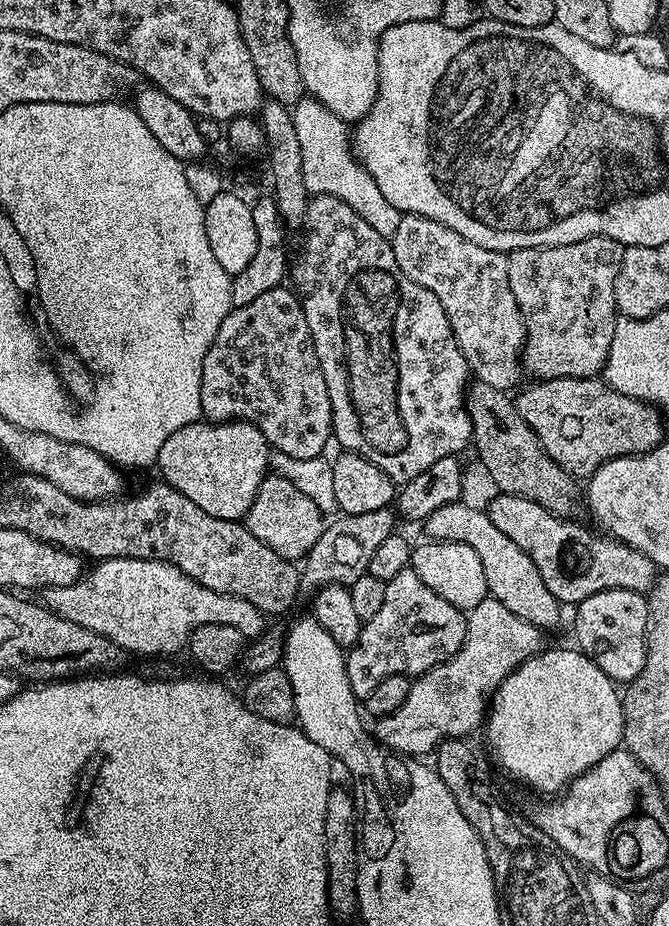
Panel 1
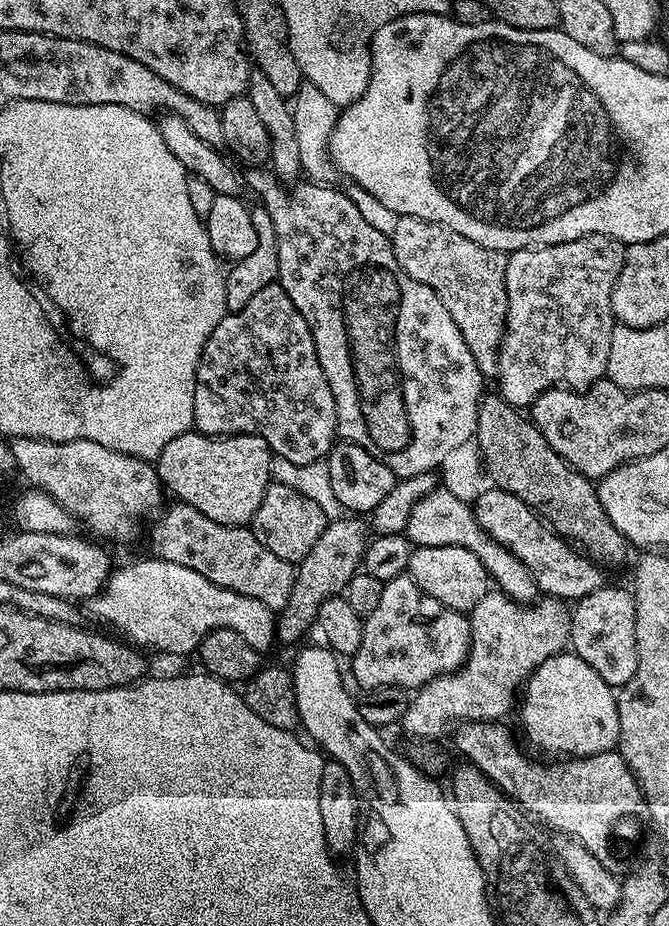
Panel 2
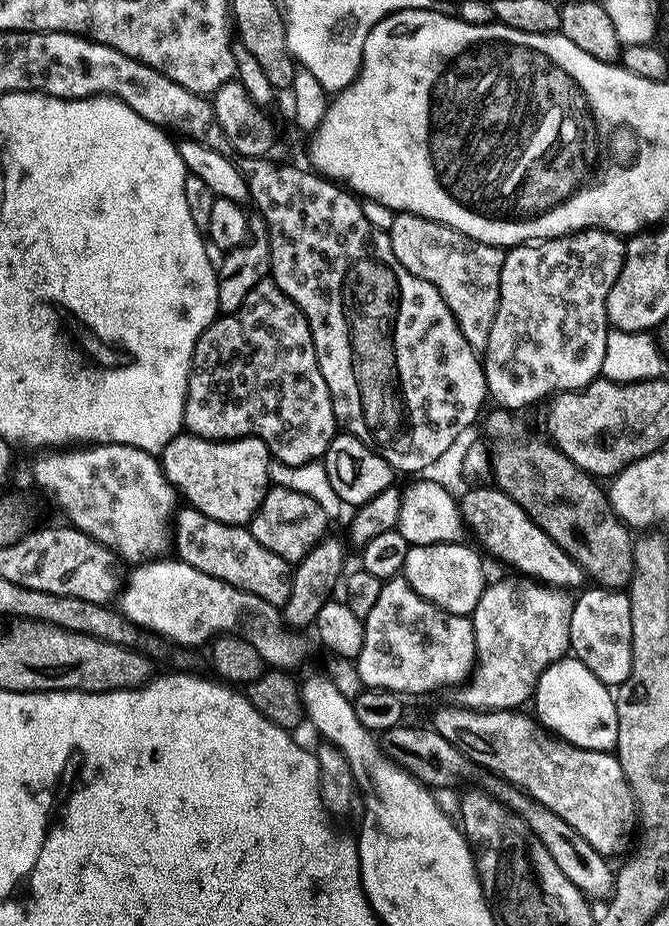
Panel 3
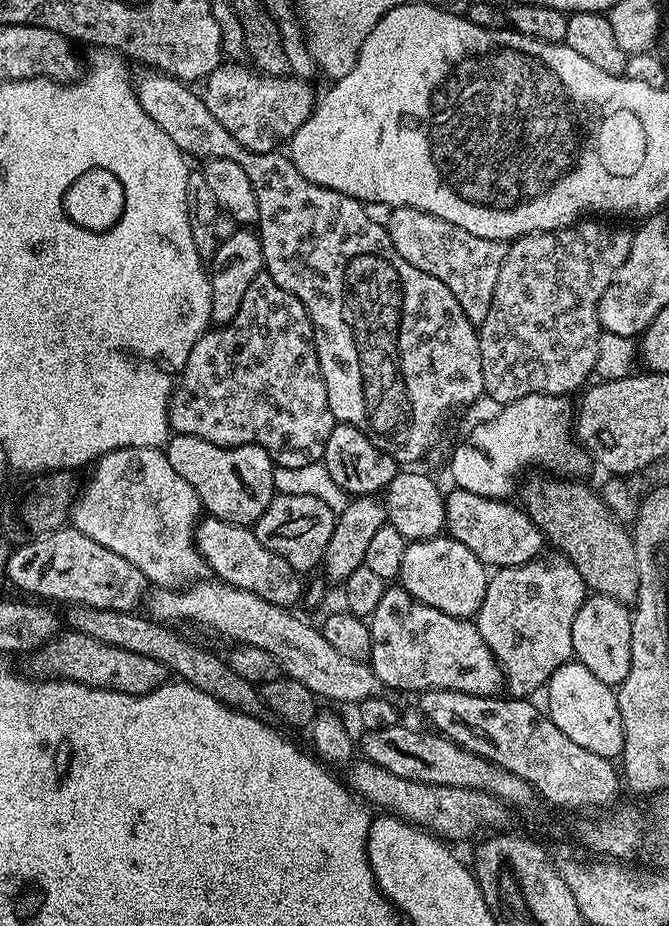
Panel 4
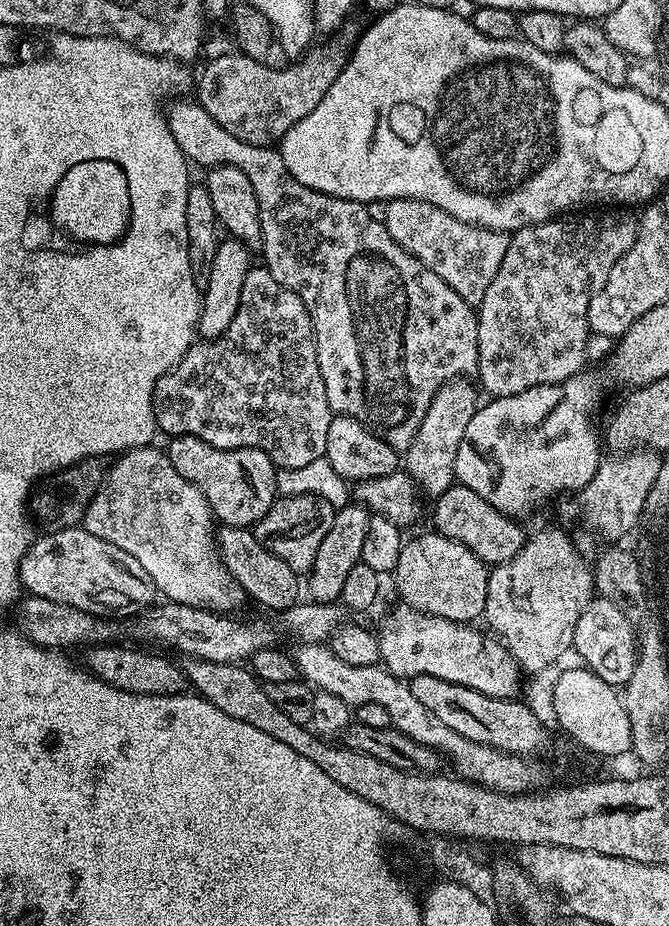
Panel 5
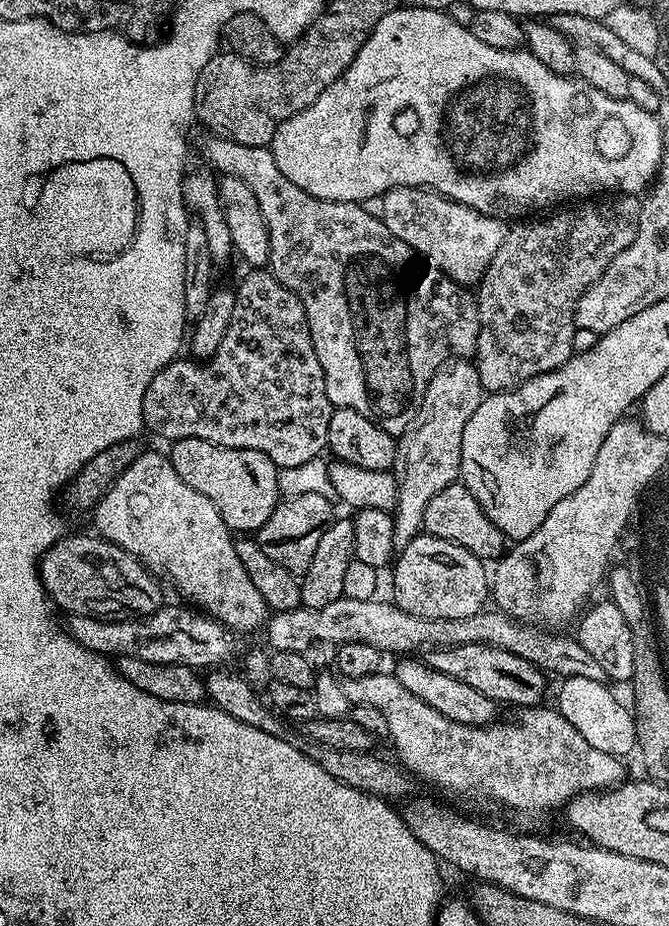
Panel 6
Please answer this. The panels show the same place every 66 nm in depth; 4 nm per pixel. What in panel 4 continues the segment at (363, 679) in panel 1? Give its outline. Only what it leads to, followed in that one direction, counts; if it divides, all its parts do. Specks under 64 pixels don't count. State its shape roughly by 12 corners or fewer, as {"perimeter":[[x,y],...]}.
{"perimeter":[[385,587],[368,660],[385,689],[494,696],[471,619]]}

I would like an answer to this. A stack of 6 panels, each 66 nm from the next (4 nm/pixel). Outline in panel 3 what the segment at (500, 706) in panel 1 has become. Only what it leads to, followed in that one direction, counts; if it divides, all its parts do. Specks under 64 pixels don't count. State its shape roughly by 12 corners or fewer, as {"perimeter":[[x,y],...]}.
{"perimeter":[[580,660],[536,683],[534,716],[586,750],[618,742],[613,689]]}

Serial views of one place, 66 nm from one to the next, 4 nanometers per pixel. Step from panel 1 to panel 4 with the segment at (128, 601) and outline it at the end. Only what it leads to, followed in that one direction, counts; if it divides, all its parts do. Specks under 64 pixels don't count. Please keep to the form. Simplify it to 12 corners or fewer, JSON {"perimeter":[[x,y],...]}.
{"perimeter":[[215,578],[157,587],[151,619],[258,646],[317,698],[381,695],[371,663]]}

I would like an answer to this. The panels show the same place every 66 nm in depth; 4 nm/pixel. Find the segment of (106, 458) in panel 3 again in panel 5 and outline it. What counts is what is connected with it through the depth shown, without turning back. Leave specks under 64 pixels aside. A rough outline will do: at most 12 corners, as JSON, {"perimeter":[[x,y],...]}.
{"perimeter":[[167,451],[117,455],[82,527],[165,601],[246,604]]}

